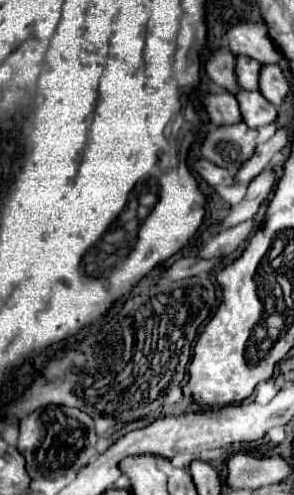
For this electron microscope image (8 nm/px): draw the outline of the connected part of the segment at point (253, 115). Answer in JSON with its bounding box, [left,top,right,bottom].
[236,92,276,128]

